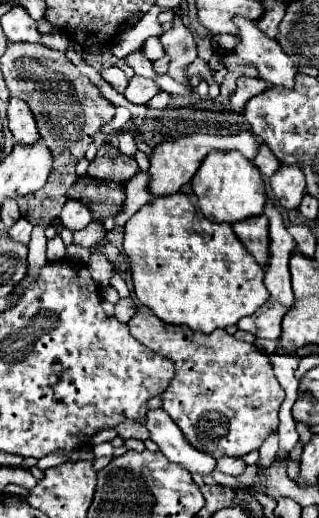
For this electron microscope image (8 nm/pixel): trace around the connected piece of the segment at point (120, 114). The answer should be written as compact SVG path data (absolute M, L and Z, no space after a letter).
M117 108L117 114L115 114L115 118L113 118L113 122L107 126L107 128L103 128L103 136L107 138L109 134L115 134L115 130L119 130L123 124L127 124L131 120L131 112L127 110L127 108Z

